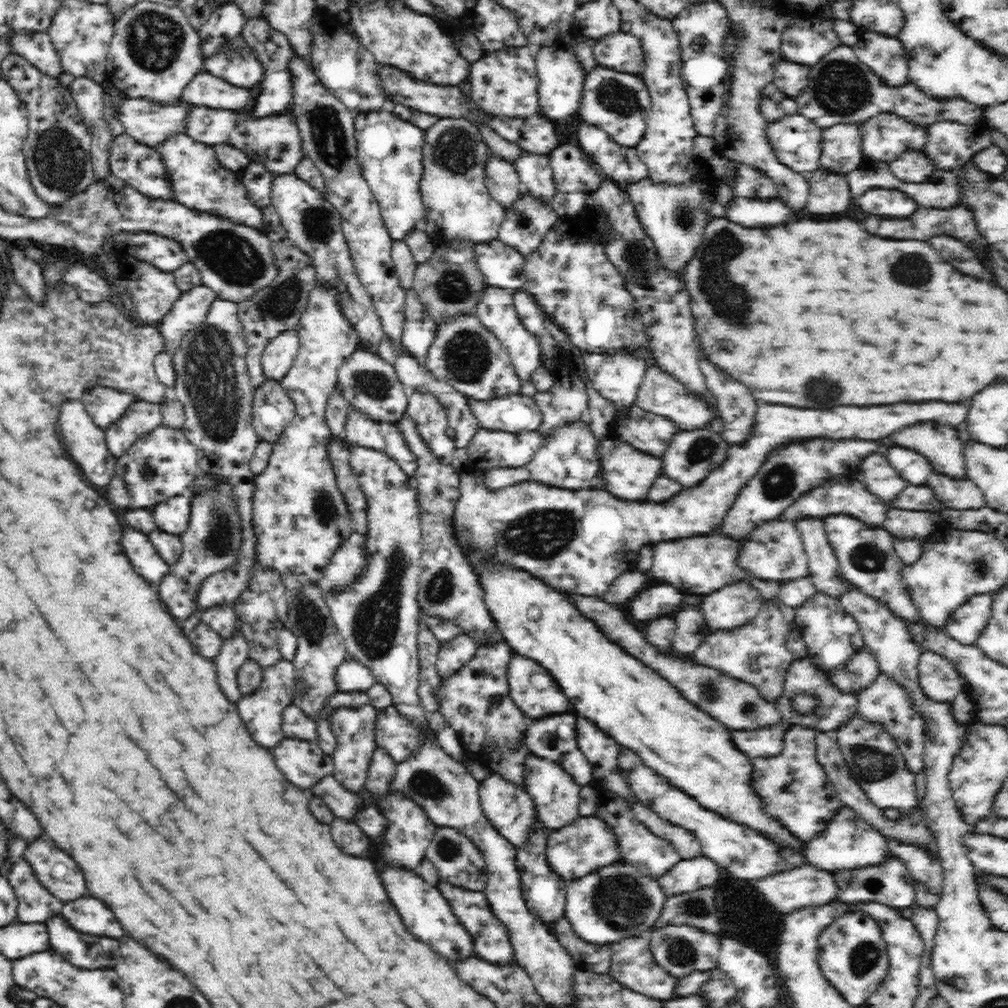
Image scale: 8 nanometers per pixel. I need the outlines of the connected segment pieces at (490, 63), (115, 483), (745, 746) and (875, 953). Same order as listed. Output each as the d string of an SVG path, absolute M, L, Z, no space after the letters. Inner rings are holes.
M504 46L498 50L485 50L482 58L472 62L469 76L469 94L486 112L520 118L541 114L539 78L531 46Z
M160 426L151 434L140 438L124 455L117 458L112 482L106 488L106 498L114 506L122 508L153 508L172 496L186 494L192 476L198 472L201 469L196 448L184 437L181 430Z
M768 727L766 730L730 732L730 738L736 744L736 748L744 752L748 758L770 758L782 752L785 729Z
M850 911L820 936L819 963L826 979L854 1006L867 1002L887 976L889 956L878 924L863 911Z

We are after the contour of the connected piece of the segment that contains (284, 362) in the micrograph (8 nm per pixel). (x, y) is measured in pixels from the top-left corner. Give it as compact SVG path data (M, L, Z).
M288 328L272 337L261 356L266 378L281 379L290 368L298 352L299 338L293 328Z

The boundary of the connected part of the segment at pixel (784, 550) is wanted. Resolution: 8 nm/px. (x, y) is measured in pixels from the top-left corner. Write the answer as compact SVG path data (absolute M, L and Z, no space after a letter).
M770 521L752 529L744 545L742 567L750 567L755 577L774 581L791 581L809 577L808 555L796 522Z

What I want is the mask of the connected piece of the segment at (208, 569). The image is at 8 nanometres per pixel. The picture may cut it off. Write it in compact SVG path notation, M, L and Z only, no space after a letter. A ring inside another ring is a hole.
M224 483L222 490L206 496L193 497L191 517L188 528L179 533L182 550L179 560L170 565L170 573L158 584L162 600L166 602L168 610L176 620L186 620L192 614L199 612L198 602L201 581L208 576L227 570L228 566L238 562L236 550L240 546L240 527L238 515L234 511L230 488Z

